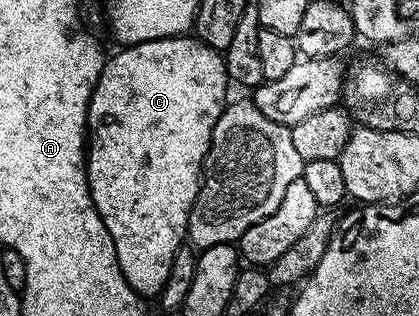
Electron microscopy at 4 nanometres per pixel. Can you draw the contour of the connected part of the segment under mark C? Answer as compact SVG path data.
M194 35L167 36L164 40L150 40L118 49L120 52L115 57L108 59L101 70L101 78L91 95L89 110L87 111L87 181L89 182L89 194L93 198L93 206L97 206L97 214L101 214L101 222L105 222L105 230L115 243L115 249L119 255L119 265L133 290L144 298L158 297L159 292L165 286L169 278L169 266L173 266L173 254L184 247L187 234L187 223L193 202L199 193L199 182L203 171L203 159L207 157L207 151L211 145L211 135L217 126L217 118L221 118L223 109L227 107L229 100L227 86L229 79L226 72L226 62L220 53L214 48L203 44Z

